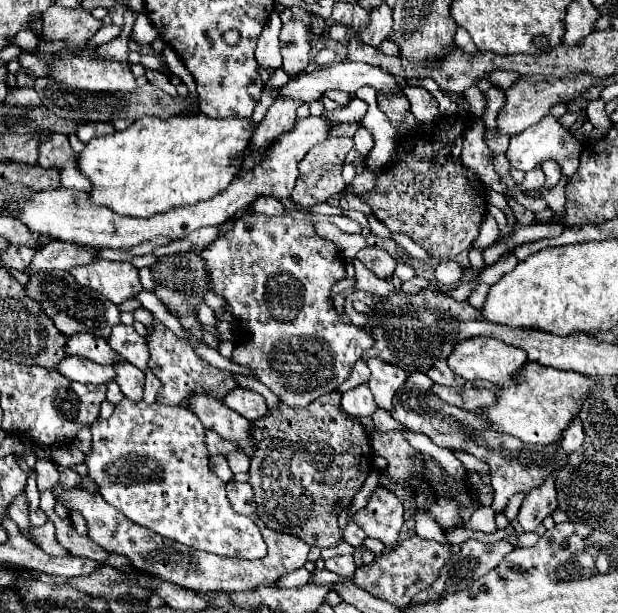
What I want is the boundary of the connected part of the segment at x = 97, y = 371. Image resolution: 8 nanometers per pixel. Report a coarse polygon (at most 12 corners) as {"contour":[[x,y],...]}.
{"contour":[[66,355],[58,373],[78,383],[108,383],[114,367]]}

